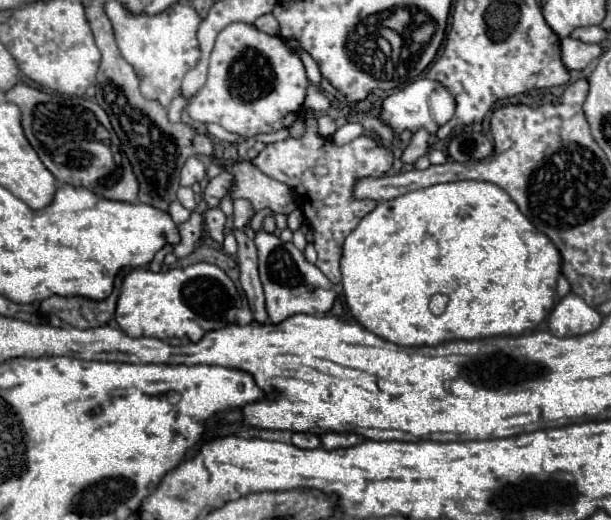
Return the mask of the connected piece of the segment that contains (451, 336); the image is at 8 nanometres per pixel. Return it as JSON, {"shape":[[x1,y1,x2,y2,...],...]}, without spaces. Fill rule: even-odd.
{"shape":[[455,181,455,183,439,183,431,185,425,189,409,191,401,197,381,201,369,215,361,219,361,223,349,233,343,245,343,257,341,257,341,273,343,273,343,289,345,289,345,299,347,305,353,313,353,317,371,333,397,343,397,345,439,345,445,341,455,341,455,339,481,339,481,337,491,337,491,335,521,335,525,329,533,329,539,325,547,313,555,305,555,287,557,279,561,275,561,255,553,241,543,235,541,231,535,229,535,225,519,211,519,207,511,201,511,197,497,185,485,183,485,181],[435,293,445,293,449,295,449,305,443,315,433,315,429,311,429,297]]}

